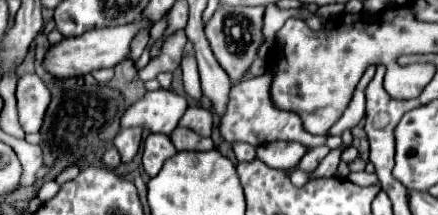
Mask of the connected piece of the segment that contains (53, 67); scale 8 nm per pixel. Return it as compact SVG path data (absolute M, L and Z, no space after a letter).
M141 18L139 22L133 22L131 26L115 26L115 28L103 28L103 30L89 30L77 38L63 38L61 42L49 46L45 58L43 58L43 68L55 76L55 78L77 78L83 74L89 74L99 68L113 68L115 64L123 62L131 44L131 38L141 30L141 28L151 28L151 24Z

